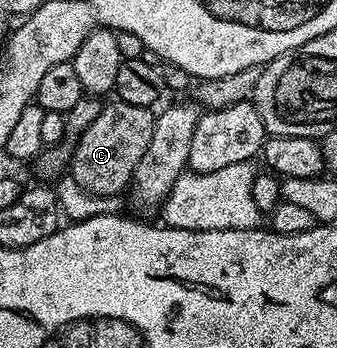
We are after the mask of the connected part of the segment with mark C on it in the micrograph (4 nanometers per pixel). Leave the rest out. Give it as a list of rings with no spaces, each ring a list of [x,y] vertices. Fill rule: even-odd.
[[[118,101],[108,102],[101,117],[81,133],[75,151],[71,154],[69,174],[83,191],[94,195],[114,197],[128,190],[131,178],[137,169],[137,161],[145,157],[149,140],[153,137],[156,112],[149,107],[129,105]]]

